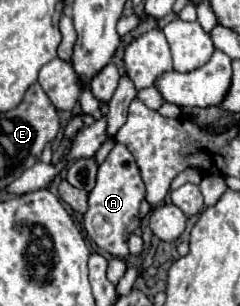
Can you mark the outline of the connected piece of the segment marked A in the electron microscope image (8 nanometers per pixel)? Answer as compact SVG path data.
M116 144L108 158L98 168L98 182L96 188L88 196L88 210L84 214L84 230L86 234L102 246L106 252L118 258L126 258L128 250L128 236L140 226L138 208L144 198L144 184L134 162L134 156L128 152L126 146Z

